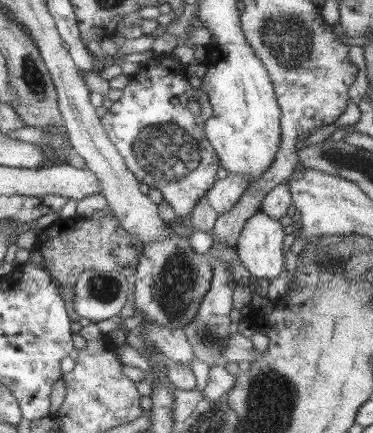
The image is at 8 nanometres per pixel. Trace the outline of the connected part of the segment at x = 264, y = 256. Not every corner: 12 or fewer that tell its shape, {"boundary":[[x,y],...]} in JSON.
{"boundary":[[262,211],[246,222],[236,246],[252,277],[284,270],[284,230]]}

